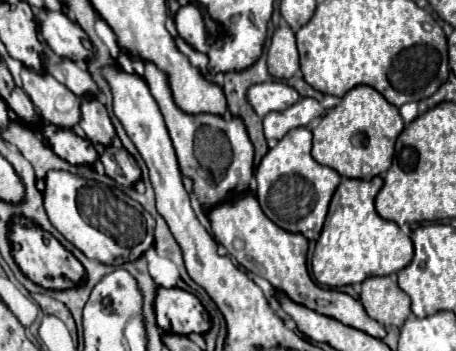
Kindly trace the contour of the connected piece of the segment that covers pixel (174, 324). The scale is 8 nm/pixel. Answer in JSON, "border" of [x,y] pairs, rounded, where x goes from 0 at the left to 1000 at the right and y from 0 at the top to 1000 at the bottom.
{"border":[[[346,821],[338,883],[346,929],[364,952],[452,952],[465,934],[439,855],[395,821]]]}

